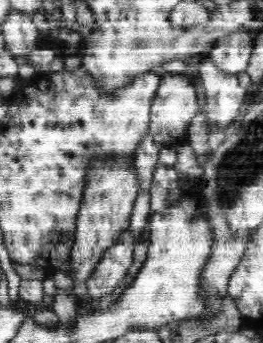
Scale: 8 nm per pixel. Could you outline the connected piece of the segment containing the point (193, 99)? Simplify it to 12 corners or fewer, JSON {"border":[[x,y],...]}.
{"border":[[166,73],[151,101],[160,147],[189,142],[199,113],[196,79]]}

